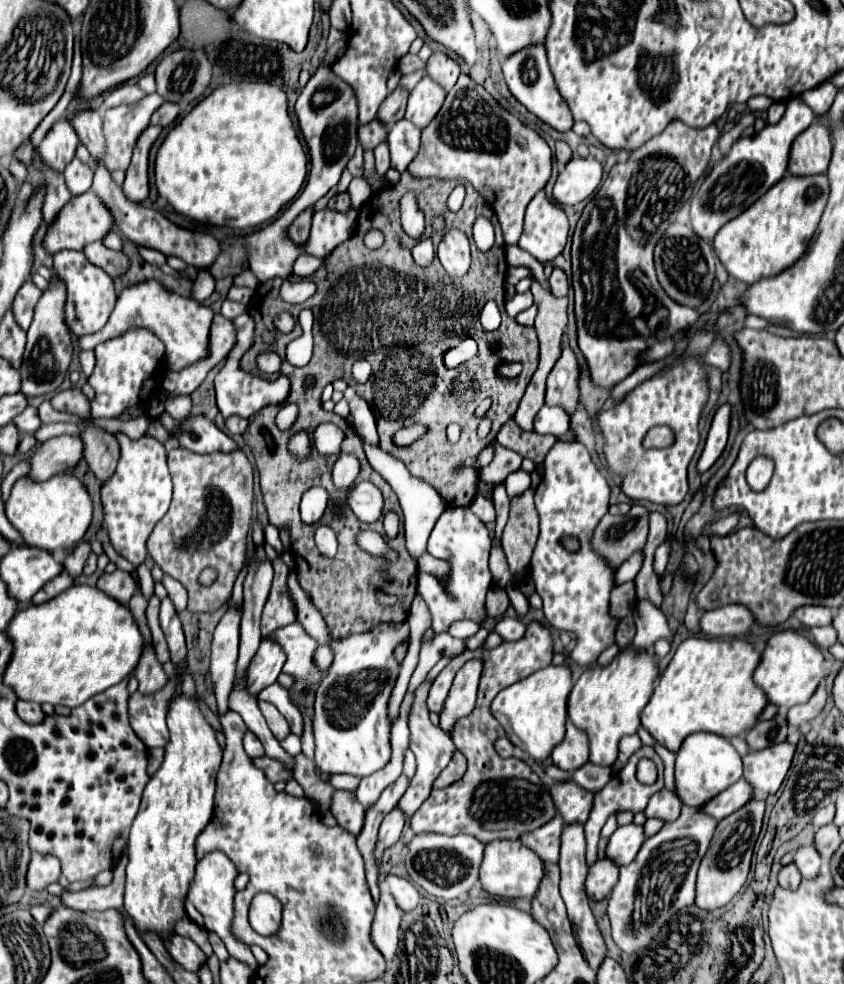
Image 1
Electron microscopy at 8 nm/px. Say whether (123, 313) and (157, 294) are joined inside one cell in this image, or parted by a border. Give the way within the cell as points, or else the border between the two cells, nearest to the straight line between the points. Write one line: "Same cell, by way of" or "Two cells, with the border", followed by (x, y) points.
Same cell, by way of (136, 297)

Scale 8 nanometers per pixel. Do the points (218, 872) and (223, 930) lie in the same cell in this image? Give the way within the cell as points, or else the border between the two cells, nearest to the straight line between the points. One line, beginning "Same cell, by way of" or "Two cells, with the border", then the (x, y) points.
Same cell, by way of (210, 900)

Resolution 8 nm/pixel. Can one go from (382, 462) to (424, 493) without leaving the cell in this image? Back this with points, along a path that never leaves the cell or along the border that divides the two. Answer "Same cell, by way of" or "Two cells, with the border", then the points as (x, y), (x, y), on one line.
Same cell, by way of (403, 482)

